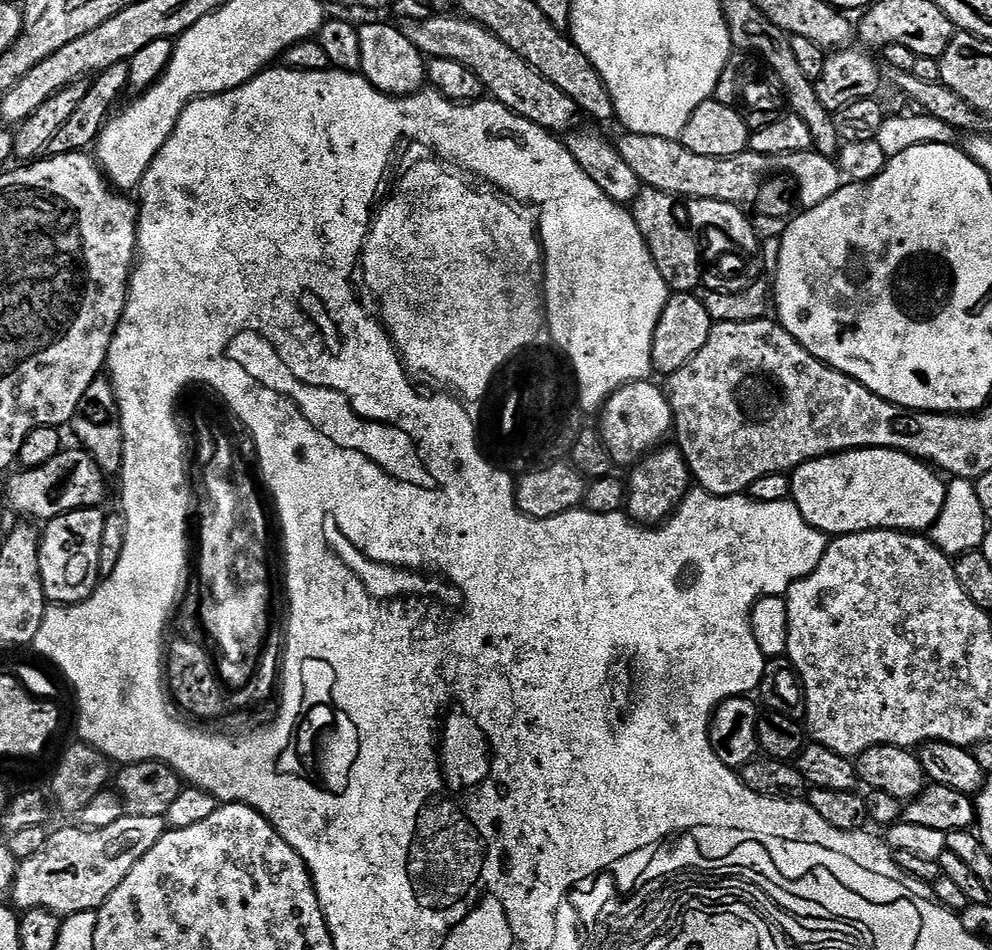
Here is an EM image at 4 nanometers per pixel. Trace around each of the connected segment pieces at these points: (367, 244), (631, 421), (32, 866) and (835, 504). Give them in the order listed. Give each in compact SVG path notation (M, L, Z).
M420 164L419 167L415 167L414 171L408 172L408 177L400 186L399 192L396 192L395 199L392 200L391 204L388 204L388 208L384 208L384 216L380 216L380 224L376 224L376 232L372 232L372 240L364 241L364 272L368 272L368 276L362 282L362 288L365 288L372 295L372 300L376 303L377 310L375 309L375 311L378 313L378 319L384 325L385 330L388 331L388 335L392 337L392 341L396 343L396 351L399 352L405 368L408 369L413 377L421 380L430 380L435 377L447 384L456 385L456 388L464 392L466 396L477 397L480 396L480 393L484 392L485 384L488 384L493 368L509 363L515 357L512 356L515 352L520 352L527 344L534 343L536 335L542 332L542 325L546 320L546 313L544 311L544 250L540 247L538 220L531 207L525 206L523 203L517 202L496 190L483 192L482 189L475 188L470 183L472 182L469 182L462 176L457 176L456 178L448 176L447 173L440 171L440 168L436 168L435 164Z
M646 379L622 386L604 403L599 413L598 431L610 450L613 465L631 466L643 460L649 452L661 447L673 431L672 407L667 391L652 383L651 379Z
M125 814L113 822L111 826L102 826L102 830L94 830L83 826L76 828L60 828L48 837L46 846L34 854L34 858L19 861L14 878L14 886L10 897L17 909L45 908L58 917L73 916L79 912L96 912L118 890L122 878L134 870L134 866L162 838L166 831L166 820L162 816L142 818Z
M854 448L791 469L790 499L802 518L829 538L877 530L924 534L940 517L946 502L948 490L939 478L925 461L906 452Z

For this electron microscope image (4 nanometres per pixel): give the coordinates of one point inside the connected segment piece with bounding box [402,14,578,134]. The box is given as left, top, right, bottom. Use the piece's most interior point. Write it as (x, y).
(510, 80)

